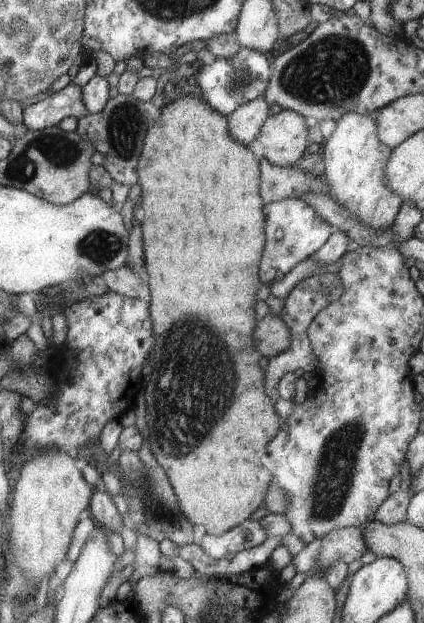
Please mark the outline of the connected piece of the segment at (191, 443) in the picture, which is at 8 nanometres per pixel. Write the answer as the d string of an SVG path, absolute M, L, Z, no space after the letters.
M184 96L174 100L162 109L158 121L152 122L145 133L143 148L137 161L138 183L142 185L142 217L141 232L143 237L143 267L149 287L150 303L154 325L157 325L157 346L154 348L151 365L152 373L142 387L145 401L145 420L148 427L148 443L154 459L160 467L164 467L168 481L173 487L178 509L192 525L202 525L206 534L219 536L237 526L250 517L250 514L262 503L265 497L266 483L270 481L270 472L260 467L260 455L270 439L280 431L280 419L274 413L273 401L262 391L264 371L258 365L258 355L252 343L252 329L256 323L254 315L254 295L258 287L258 261L263 255L265 223L262 223L262 200L258 195L258 163L250 153L248 146L238 143L228 133L226 116L212 109L202 98Z

